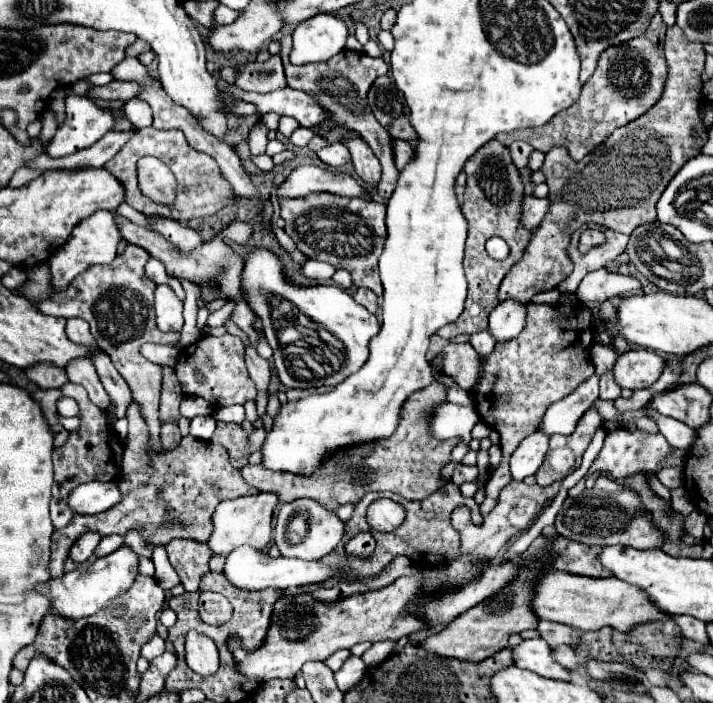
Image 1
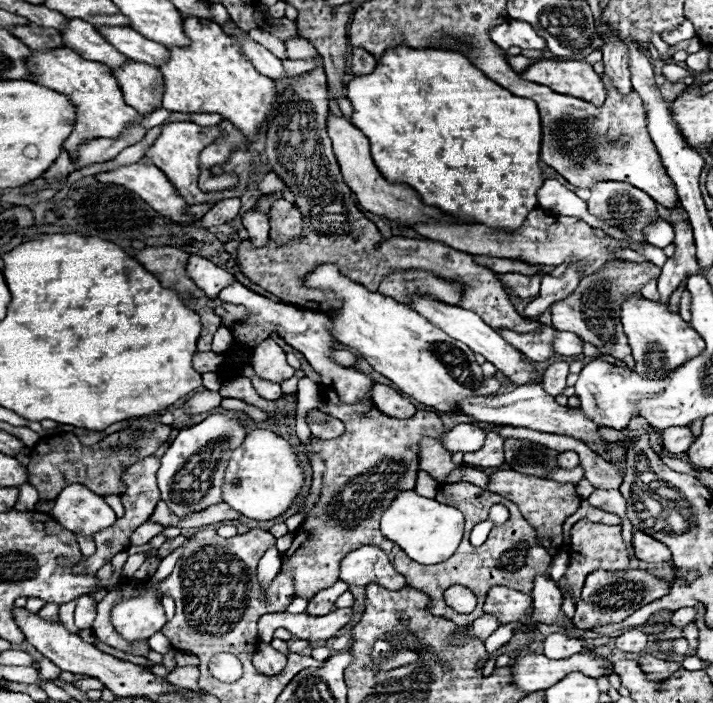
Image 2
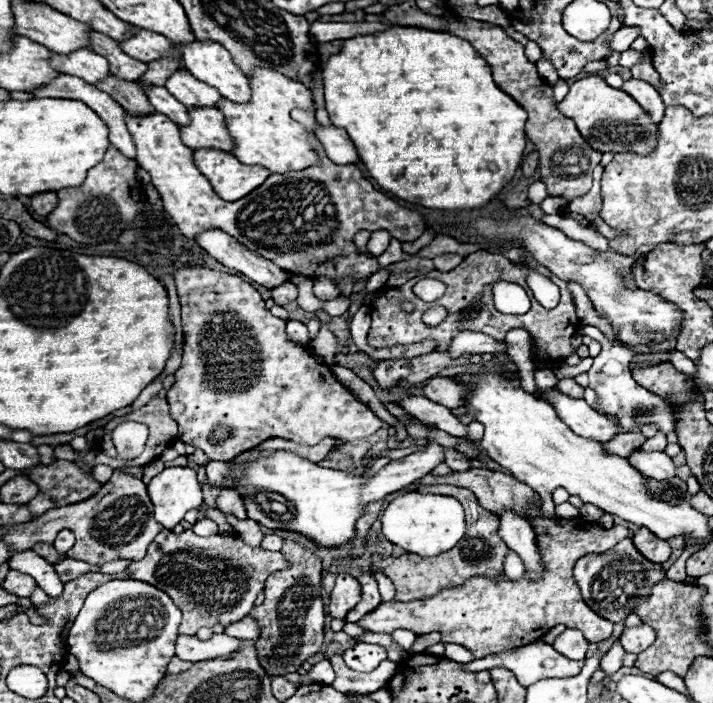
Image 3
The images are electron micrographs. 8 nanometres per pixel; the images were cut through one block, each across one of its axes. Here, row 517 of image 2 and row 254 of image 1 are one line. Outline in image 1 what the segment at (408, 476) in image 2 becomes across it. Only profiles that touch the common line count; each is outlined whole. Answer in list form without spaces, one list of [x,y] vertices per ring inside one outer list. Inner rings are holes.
[[[314,192],[304,198],[288,198],[282,202],[282,218],[288,224],[288,236],[296,248],[312,260],[322,260],[334,268],[344,268],[352,274],[352,282],[360,288],[370,288],[382,296],[378,276],[378,258],[386,238],[386,204],[374,200],[346,198],[330,192]]]

